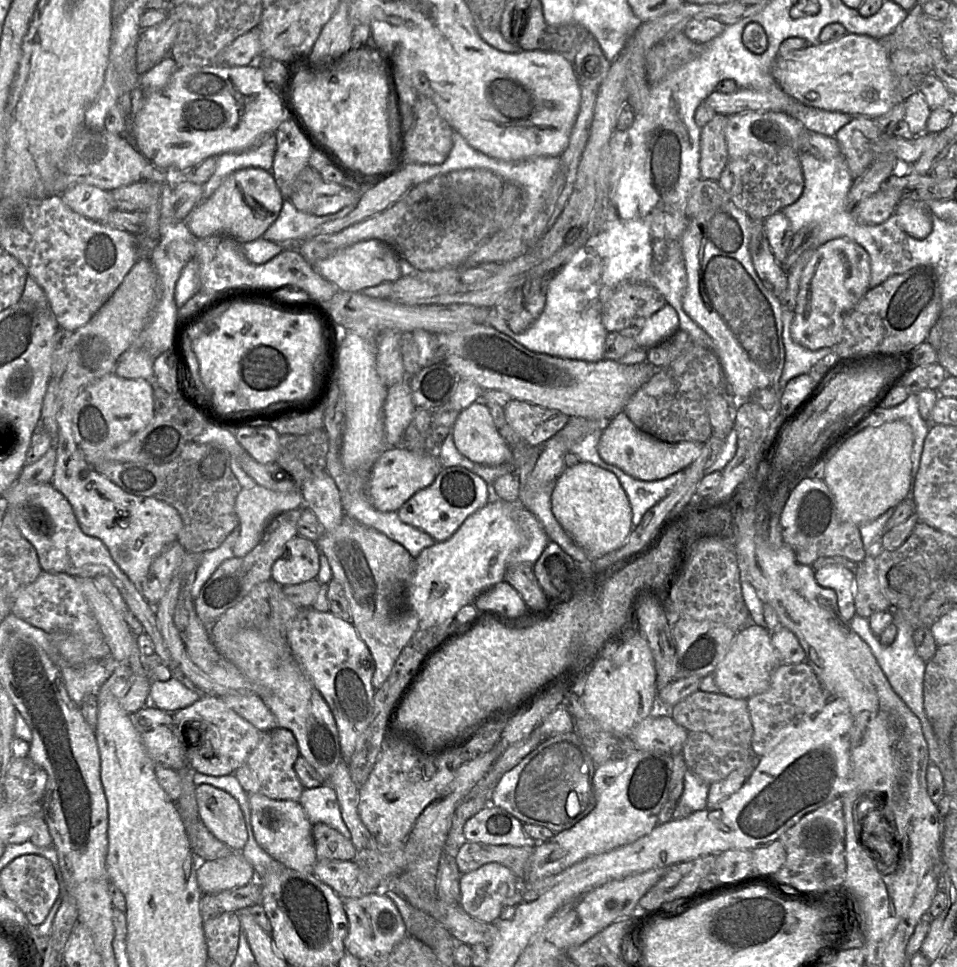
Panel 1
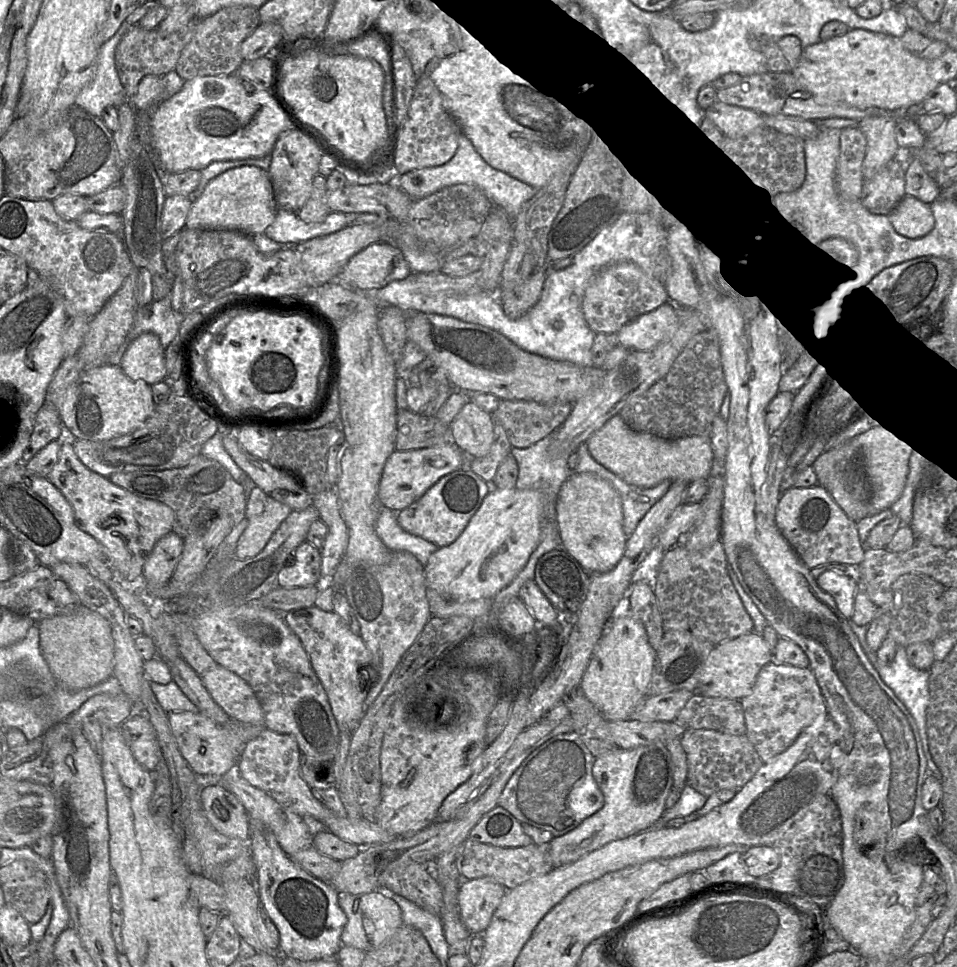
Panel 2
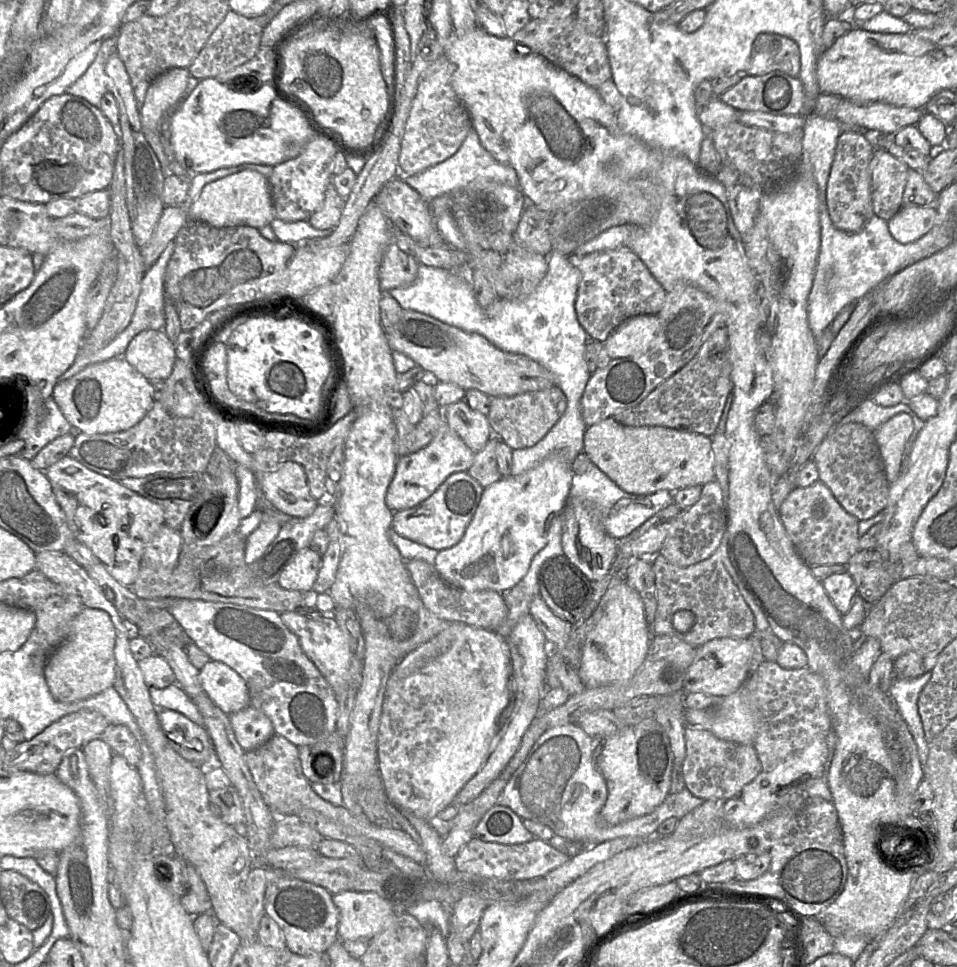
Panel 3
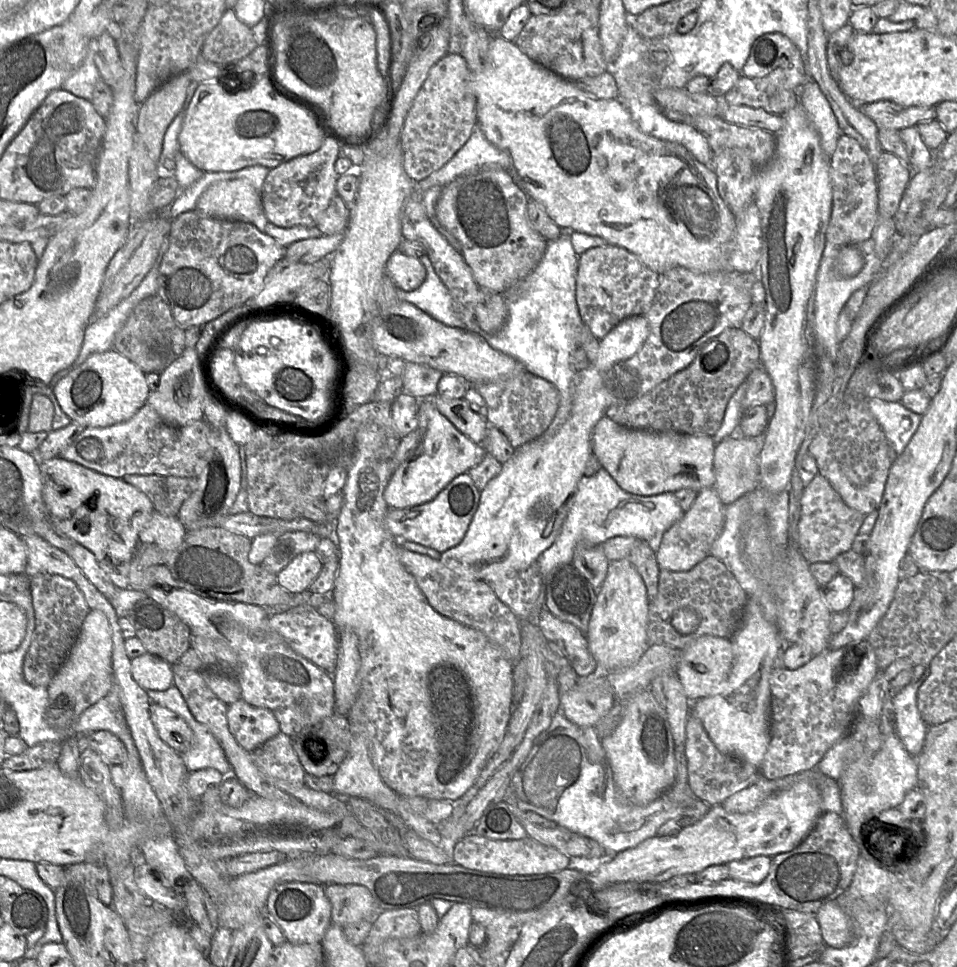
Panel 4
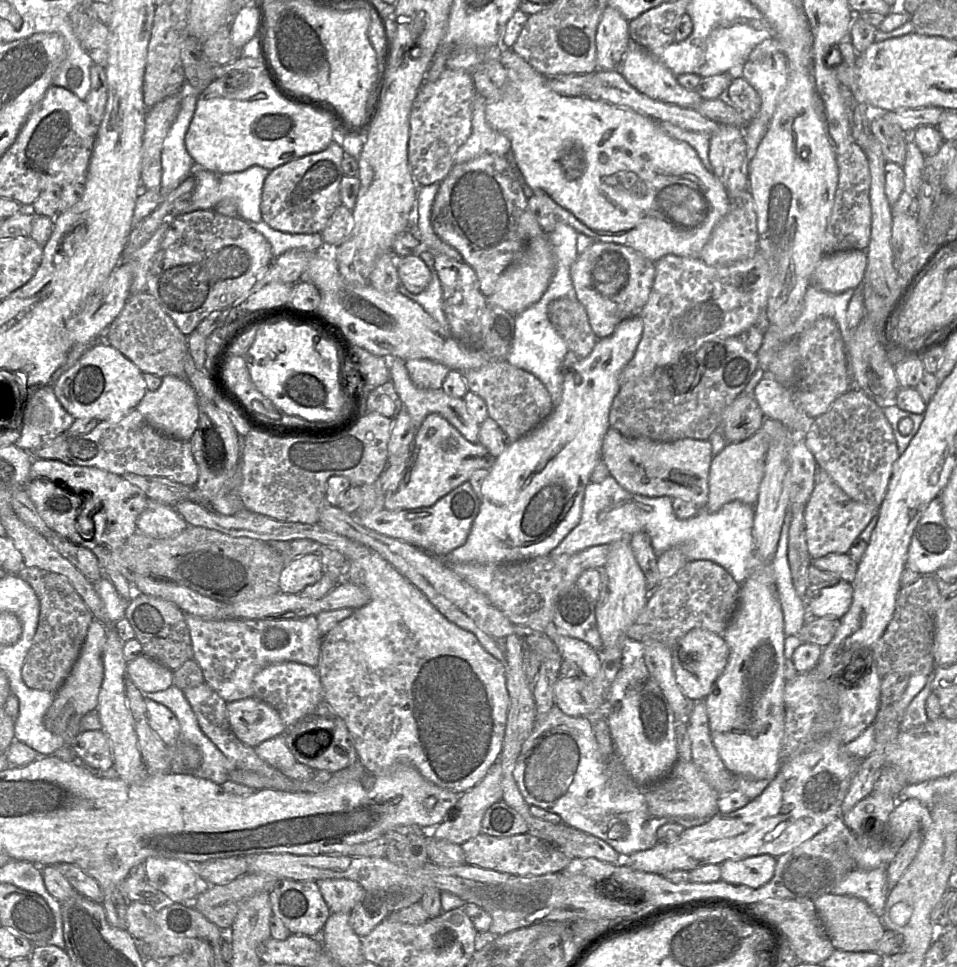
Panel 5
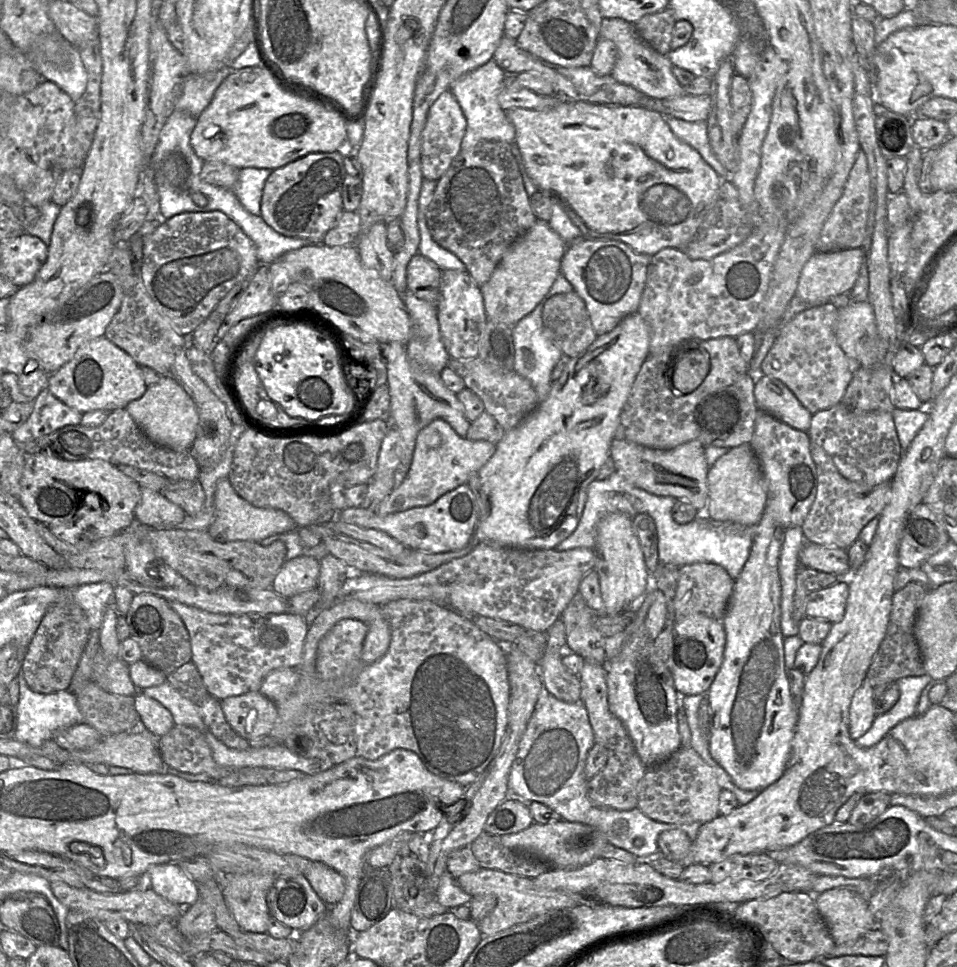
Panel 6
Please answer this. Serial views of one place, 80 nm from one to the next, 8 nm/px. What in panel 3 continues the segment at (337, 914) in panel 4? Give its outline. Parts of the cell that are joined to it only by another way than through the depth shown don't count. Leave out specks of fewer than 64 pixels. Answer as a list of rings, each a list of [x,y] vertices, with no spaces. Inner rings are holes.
[[[348,890],[333,894],[339,910],[338,939],[371,940],[397,914],[391,904],[375,892]]]

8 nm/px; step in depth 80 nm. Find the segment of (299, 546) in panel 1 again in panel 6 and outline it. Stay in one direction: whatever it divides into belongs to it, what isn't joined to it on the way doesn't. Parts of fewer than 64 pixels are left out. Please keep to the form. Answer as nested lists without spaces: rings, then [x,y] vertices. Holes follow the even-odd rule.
[[[300,555],[283,565],[272,587],[276,593],[289,599],[301,592],[318,587],[320,569],[319,560]]]

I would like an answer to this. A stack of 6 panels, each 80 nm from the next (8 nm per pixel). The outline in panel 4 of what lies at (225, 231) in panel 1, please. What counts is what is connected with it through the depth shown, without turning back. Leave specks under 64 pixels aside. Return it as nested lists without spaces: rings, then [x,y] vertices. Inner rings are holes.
[[[243,179],[221,180],[208,187],[199,197],[196,209],[221,219],[253,223],[263,211],[262,197]]]

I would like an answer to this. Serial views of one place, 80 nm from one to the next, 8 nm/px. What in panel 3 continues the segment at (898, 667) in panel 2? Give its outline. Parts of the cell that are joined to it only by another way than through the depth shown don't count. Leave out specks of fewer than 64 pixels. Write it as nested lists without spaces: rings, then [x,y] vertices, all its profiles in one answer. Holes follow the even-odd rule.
[[[932,670],[911,679],[894,676],[888,690],[914,739],[923,770],[928,758],[928,744],[918,711],[918,697],[923,687],[930,680],[931,675]]]

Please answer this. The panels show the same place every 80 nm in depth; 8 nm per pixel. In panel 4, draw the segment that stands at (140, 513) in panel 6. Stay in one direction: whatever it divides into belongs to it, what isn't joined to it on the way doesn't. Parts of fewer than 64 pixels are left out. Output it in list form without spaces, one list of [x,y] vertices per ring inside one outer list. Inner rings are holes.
[[[154,512],[148,523],[140,532],[140,542],[156,544],[166,549],[176,549],[188,531],[180,519]]]

